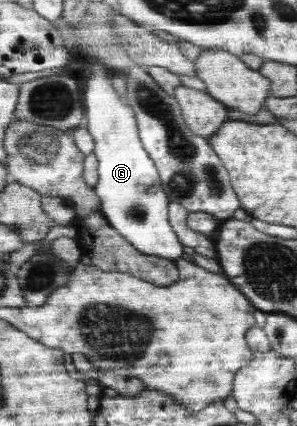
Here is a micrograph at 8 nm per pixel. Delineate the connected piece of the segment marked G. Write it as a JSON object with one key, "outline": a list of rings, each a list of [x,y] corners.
{"outline":[[[91,61],[85,66],[86,130],[94,140],[92,152],[98,160],[98,182],[93,187],[100,198],[100,210],[123,237],[139,252],[160,256],[175,262],[186,257],[184,246],[176,236],[168,217],[169,199],[160,184],[159,170],[144,150],[137,132],[137,122],[131,105],[111,84],[111,72]]]}

